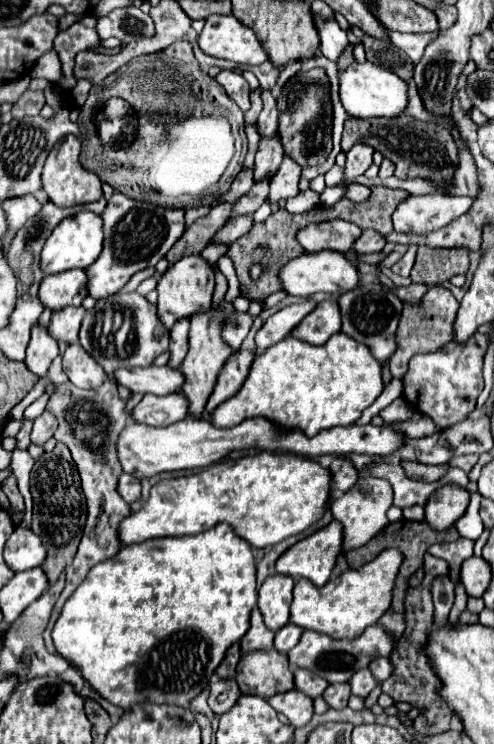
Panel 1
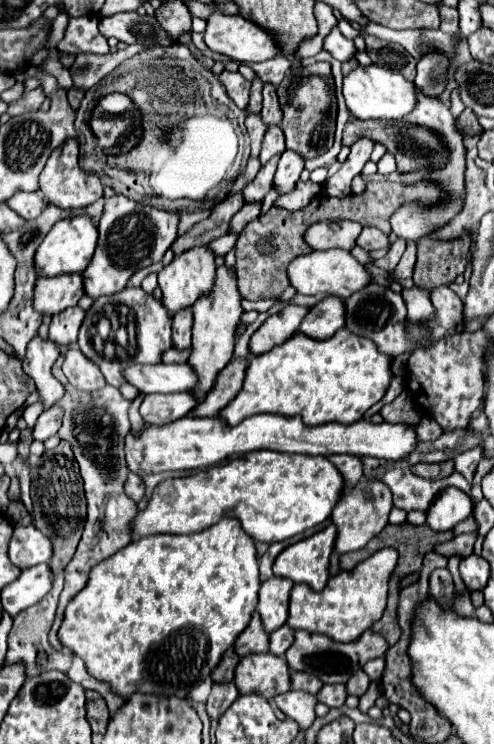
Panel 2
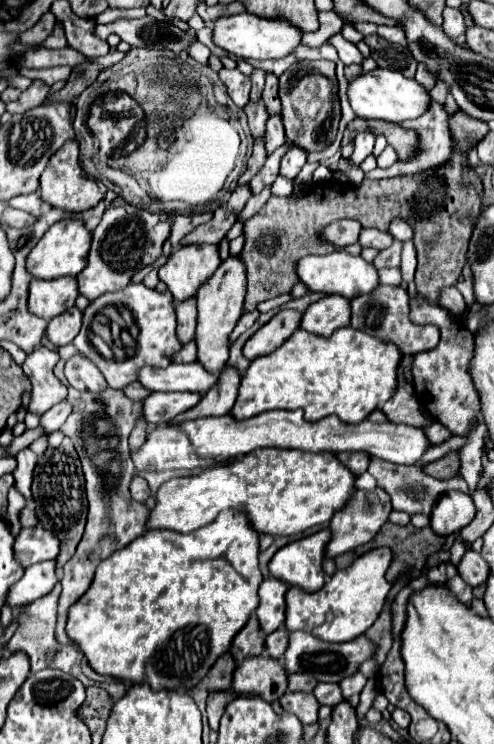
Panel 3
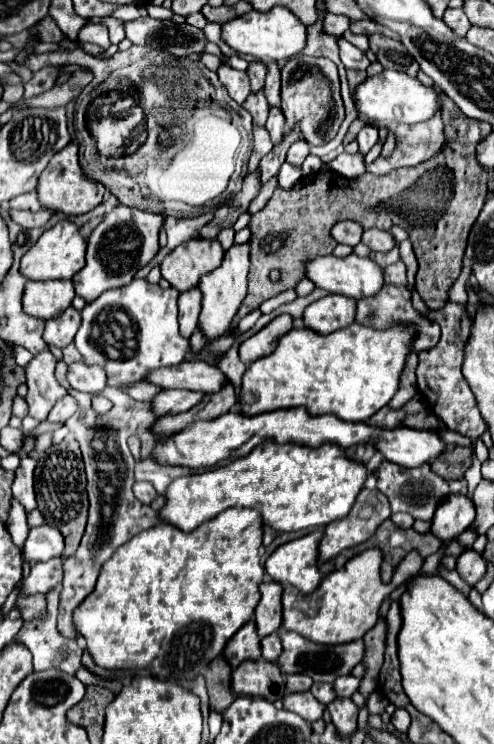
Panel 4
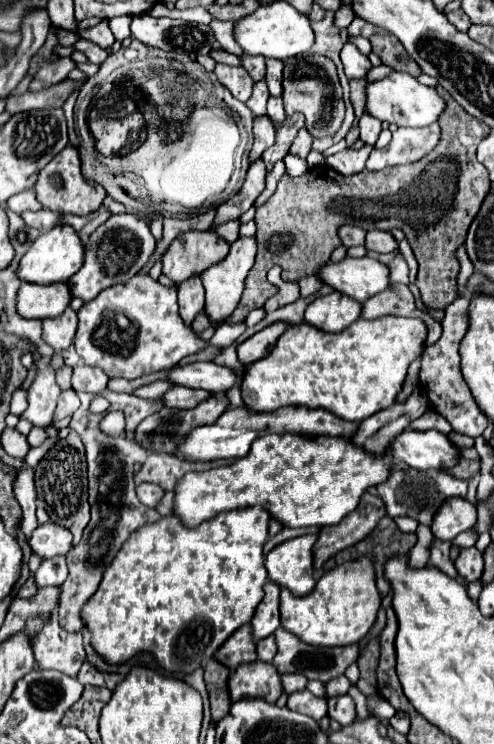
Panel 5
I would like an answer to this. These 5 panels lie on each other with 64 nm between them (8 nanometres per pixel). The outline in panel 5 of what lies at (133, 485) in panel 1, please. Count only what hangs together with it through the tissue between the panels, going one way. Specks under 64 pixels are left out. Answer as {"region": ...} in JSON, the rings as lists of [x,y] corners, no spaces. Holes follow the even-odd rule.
{"region":[[[140,484],[140,486],[136,488],[136,494],[138,494],[138,498],[140,498],[140,502],[142,502],[142,504],[146,504],[146,506],[154,508],[154,506],[158,504],[158,500],[162,498],[164,490],[162,490],[162,488],[158,488],[156,484]]]}

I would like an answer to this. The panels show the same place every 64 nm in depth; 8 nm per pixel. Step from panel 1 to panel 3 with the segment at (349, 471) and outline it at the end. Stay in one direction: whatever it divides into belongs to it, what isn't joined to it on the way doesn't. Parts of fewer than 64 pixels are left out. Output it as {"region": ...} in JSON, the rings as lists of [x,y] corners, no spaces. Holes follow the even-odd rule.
{"region":[[[340,452],[340,454],[336,454],[336,458],[352,472],[352,474],[356,474],[356,476],[360,476],[362,472],[366,472],[366,468],[368,468],[368,456],[364,456],[364,452],[360,454],[360,452]]]}

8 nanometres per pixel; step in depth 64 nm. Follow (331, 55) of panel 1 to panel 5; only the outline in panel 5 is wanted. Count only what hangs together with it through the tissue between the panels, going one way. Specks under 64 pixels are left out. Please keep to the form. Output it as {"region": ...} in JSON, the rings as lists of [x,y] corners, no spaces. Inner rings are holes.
{"region":[[[350,42],[344,44],[344,48],[340,52],[340,58],[342,58],[344,72],[346,72],[348,78],[362,78],[372,68],[370,60],[354,44],[350,44]]]}

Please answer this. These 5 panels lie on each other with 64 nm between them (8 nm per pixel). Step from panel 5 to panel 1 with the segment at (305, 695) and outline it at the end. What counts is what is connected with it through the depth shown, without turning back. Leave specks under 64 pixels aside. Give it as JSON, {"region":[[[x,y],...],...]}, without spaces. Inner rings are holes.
{"region":[[[296,688],[290,690],[290,692],[276,694],[276,696],[268,698],[268,702],[270,702],[270,706],[276,712],[284,714],[294,728],[304,726],[312,718],[312,714],[314,714],[314,710],[312,710],[312,698],[304,696],[304,692],[300,692]]]}

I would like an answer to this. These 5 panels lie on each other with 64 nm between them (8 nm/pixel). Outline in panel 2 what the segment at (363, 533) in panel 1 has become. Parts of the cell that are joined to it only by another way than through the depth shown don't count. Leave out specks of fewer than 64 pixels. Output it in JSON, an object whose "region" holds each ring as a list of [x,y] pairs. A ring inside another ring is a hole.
{"region":[[[380,480],[370,482],[358,482],[354,488],[342,494],[336,508],[332,510],[332,522],[338,526],[338,538],[336,538],[336,552],[352,552],[364,548],[376,534],[382,532],[382,528],[388,524],[388,514],[392,510],[392,492],[390,488]]]}

